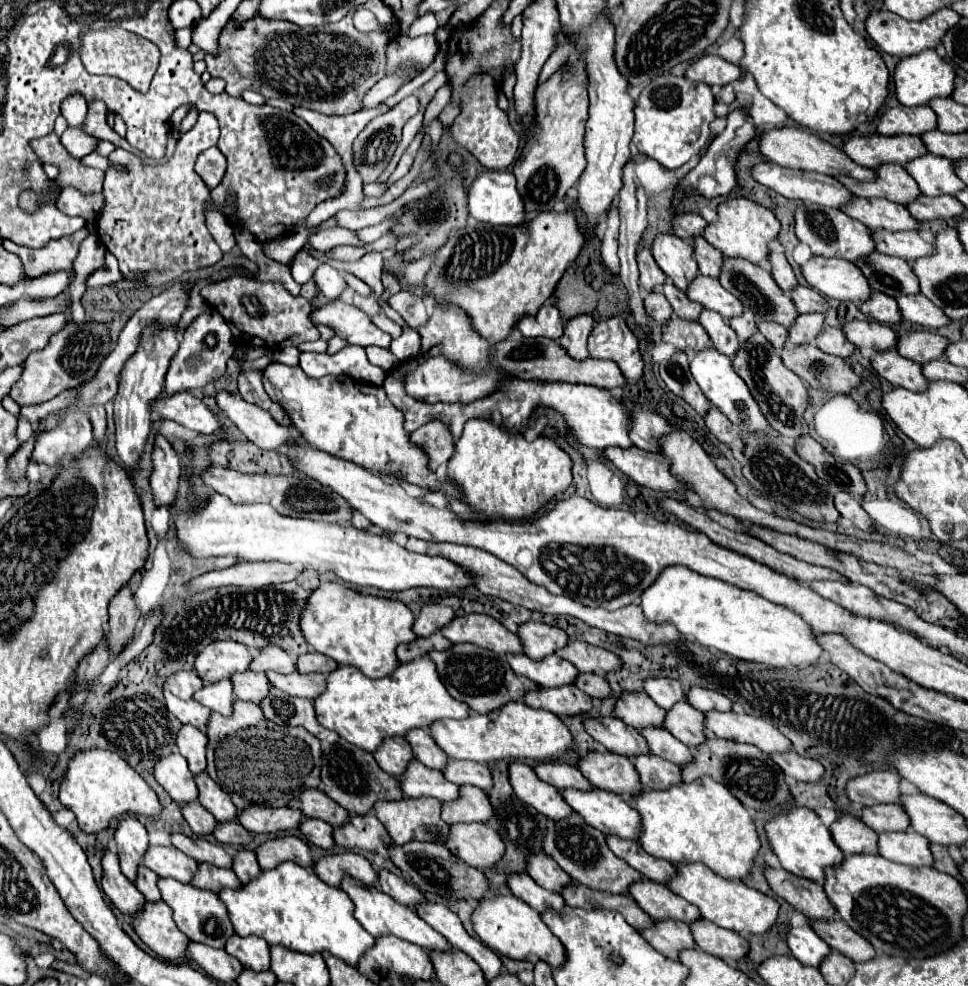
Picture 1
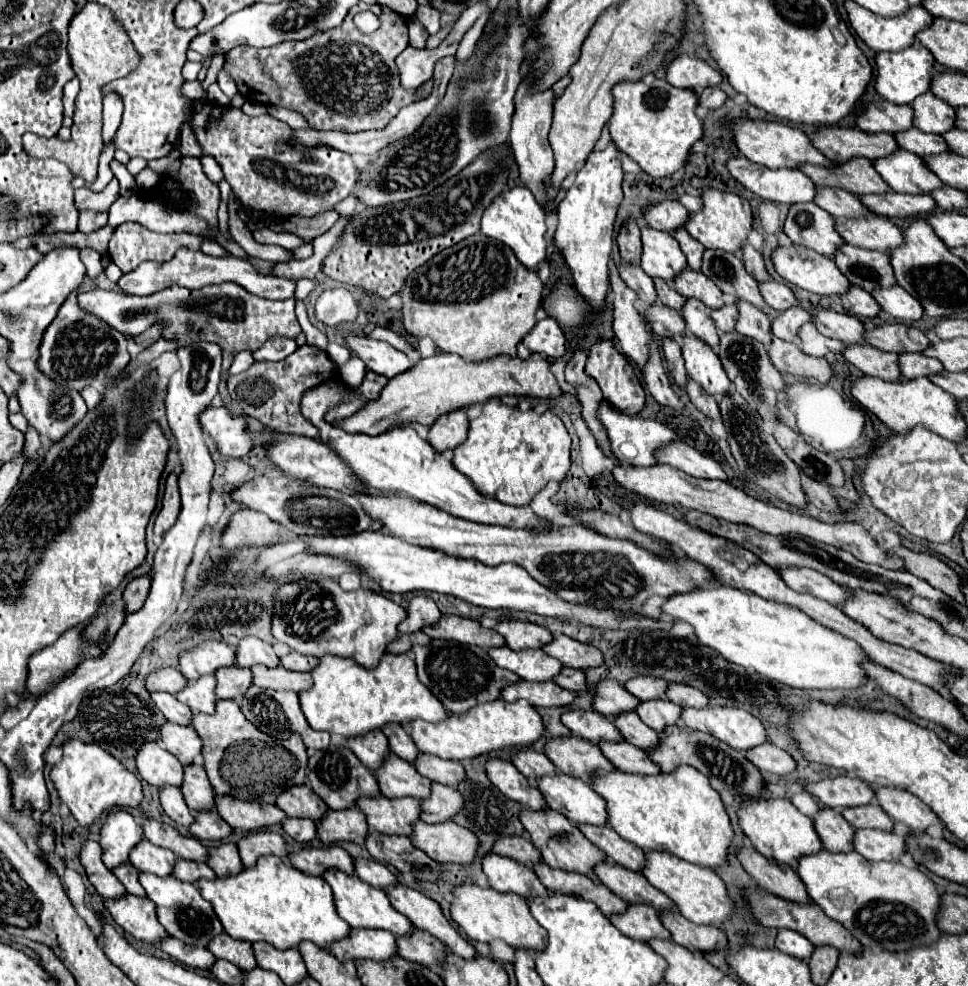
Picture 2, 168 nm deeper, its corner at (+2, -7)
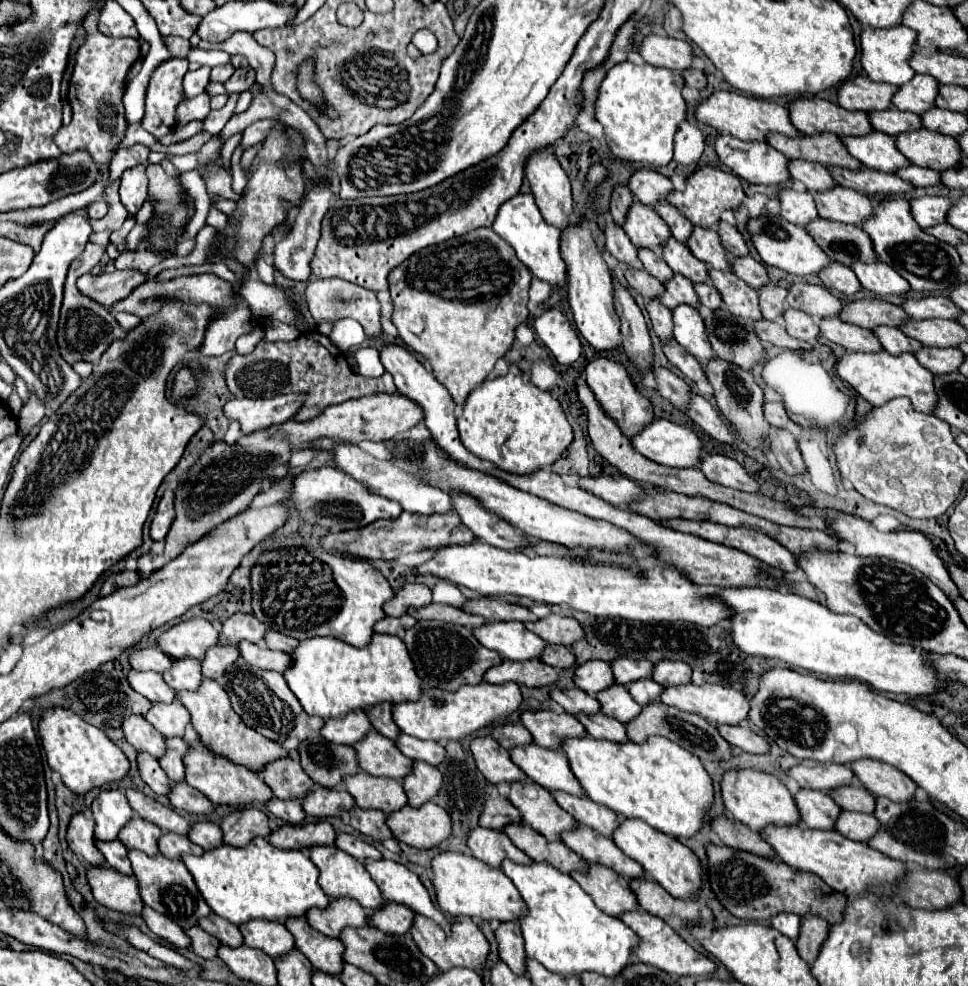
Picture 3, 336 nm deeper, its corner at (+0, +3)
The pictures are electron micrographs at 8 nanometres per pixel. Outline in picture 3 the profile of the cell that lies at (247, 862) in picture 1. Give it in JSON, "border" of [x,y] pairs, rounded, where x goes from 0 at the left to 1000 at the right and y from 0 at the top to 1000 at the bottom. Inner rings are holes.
{"border":[[[205,834],[198,838],[194,850],[209,858],[211,862],[221,862],[221,860],[227,860],[231,856],[229,852],[229,840],[221,834]]]}

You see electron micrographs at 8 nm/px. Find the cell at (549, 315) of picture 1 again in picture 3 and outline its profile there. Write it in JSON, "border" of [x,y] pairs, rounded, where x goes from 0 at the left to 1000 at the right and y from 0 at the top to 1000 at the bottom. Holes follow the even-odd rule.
{"border":[[[564,314],[558,323],[554,323],[552,335],[554,341],[572,359],[576,369],[591,369],[599,363],[601,347],[579,314]]]}

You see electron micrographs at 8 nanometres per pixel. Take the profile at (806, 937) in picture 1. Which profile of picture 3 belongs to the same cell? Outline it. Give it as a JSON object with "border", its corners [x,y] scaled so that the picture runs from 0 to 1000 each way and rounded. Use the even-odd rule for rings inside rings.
{"border":[[[804,927],[798,931],[798,939],[808,945],[810,949],[814,949],[818,955],[822,955],[824,947],[826,947],[826,929],[822,927]]]}

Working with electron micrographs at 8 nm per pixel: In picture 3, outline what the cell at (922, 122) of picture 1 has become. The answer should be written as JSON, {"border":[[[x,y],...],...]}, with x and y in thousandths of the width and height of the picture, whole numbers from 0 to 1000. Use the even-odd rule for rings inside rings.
{"border":[[[880,77],[866,89],[866,105],[874,112],[911,114],[924,110],[921,99],[928,87],[901,83],[897,77]]]}

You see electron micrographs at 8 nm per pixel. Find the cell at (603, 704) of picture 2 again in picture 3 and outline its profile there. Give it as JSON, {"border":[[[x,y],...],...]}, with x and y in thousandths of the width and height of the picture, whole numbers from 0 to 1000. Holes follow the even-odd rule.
{"border":[[[612,669],[612,671],[605,671],[603,675],[597,675],[595,684],[593,684],[593,692],[599,700],[603,700],[612,706],[616,706],[618,702],[622,702],[630,696],[636,696],[632,675],[622,669]]]}

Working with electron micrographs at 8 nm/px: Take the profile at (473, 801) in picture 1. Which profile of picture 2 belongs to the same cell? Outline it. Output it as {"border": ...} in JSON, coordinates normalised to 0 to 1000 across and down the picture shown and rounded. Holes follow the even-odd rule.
{"border":[[[446,793],[446,805],[444,809],[434,813],[434,832],[450,836],[450,834],[459,834],[465,832],[469,826],[473,826],[477,822],[477,807],[473,805],[471,799],[467,797],[457,797]]]}

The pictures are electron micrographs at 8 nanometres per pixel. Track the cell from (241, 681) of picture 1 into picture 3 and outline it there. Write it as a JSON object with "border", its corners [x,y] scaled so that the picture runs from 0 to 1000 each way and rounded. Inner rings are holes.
{"border":[[[221,655],[219,659],[215,659],[215,663],[209,669],[211,688],[225,690],[240,673],[244,673],[246,667],[248,659],[244,655]]]}

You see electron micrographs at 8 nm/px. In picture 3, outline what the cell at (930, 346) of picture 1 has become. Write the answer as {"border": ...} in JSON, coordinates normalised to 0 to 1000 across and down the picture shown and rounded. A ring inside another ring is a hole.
{"border":[[[886,304],[886,306],[874,306],[872,308],[872,318],[870,325],[876,329],[884,329],[888,333],[903,335],[907,331],[934,331],[940,320],[926,308],[913,306],[913,304]]]}

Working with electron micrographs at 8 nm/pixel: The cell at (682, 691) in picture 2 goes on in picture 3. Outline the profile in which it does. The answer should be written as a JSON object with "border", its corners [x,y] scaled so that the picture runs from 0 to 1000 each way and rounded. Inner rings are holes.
{"border":[[[680,671],[674,682],[674,690],[684,694],[686,698],[690,696],[707,696],[715,692],[715,680],[707,671]]]}

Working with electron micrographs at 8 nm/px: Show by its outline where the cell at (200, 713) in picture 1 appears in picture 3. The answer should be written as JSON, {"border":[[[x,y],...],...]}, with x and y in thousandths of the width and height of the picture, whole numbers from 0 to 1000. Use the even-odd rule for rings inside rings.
{"border":[[[134,680],[132,692],[136,694],[138,700],[149,704],[157,712],[176,714],[176,712],[182,710],[182,700],[178,700],[169,692],[169,688],[165,684],[161,684],[161,682],[140,682],[140,680]]]}

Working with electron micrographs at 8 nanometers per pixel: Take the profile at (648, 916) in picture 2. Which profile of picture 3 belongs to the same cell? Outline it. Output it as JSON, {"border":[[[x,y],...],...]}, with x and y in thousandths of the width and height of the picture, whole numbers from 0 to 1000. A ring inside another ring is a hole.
{"border":[[[610,876],[607,886],[593,886],[591,888],[616,915],[616,919],[630,927],[640,929],[645,925],[661,925],[661,917],[657,907],[651,901],[651,892],[628,882],[620,876]]]}

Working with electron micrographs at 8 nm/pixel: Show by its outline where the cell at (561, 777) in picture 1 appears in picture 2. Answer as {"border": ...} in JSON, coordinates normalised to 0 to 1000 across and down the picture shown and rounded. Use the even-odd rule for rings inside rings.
{"border":[[[537,759],[529,765],[529,775],[545,789],[545,791],[554,791],[556,787],[564,787],[564,785],[572,785],[572,775],[560,765],[554,763],[550,759]]]}

